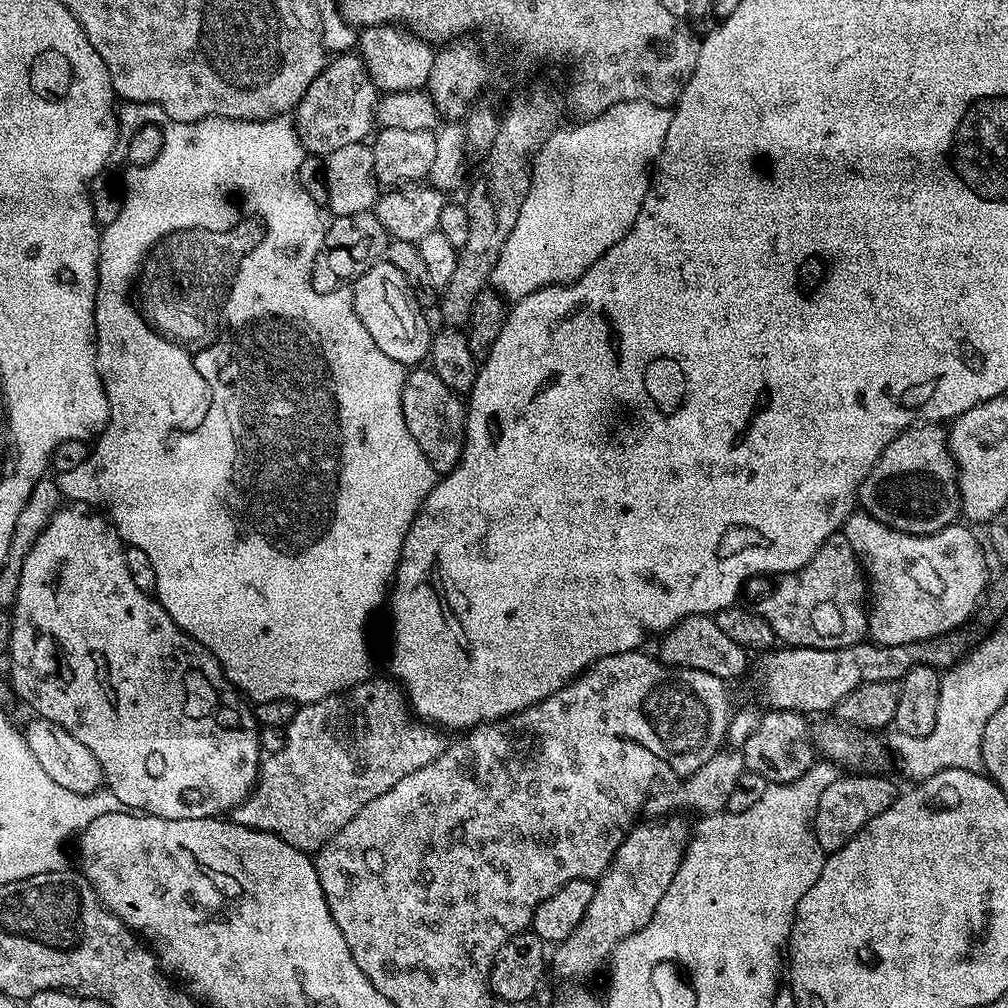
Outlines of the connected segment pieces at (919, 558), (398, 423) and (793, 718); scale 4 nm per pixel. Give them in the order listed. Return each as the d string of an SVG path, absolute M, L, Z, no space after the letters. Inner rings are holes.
M863 510L853 511L844 523L842 534L860 561L870 589L867 635L871 643L913 644L964 626L990 584L989 557L986 552L984 557L971 531L975 532L957 522L933 536L910 536L885 527Z
M287 115L278 116L270 120L231 120L221 116L207 116L204 120L195 120L190 124L192 130L192 154L184 154L190 162L168 162L166 158L154 158L146 166L137 168L129 167L128 173L122 179L122 210L114 222L103 225L100 238L100 286L96 290L96 309L94 310L94 322L96 323L96 365L100 371L100 377L104 383L104 393L108 395L108 425L103 432L95 437L94 447L89 451L86 462L77 466L74 470L66 470L59 473L58 483L60 494L65 501L75 502L80 506L91 506L96 510L103 510L107 519L111 521L116 530L116 535L129 548L142 550L150 558L154 565L156 575L155 599L174 618L176 625L186 634L190 634L195 640L203 642L206 651L210 652L220 667L227 670L228 681L233 684L249 701L257 705L269 703L272 700L291 700L293 704L313 704L327 696L333 696L335 692L347 692L355 684L363 684L365 680L373 675L372 652L368 649L368 623L376 611L385 607L388 594L392 586L392 577L396 575L396 567L400 565L402 546L406 542L406 534L414 522L414 518L420 513L424 504L424 497L430 494L430 490L436 485L438 474L426 462L426 454L414 442L403 421L402 390L406 377L405 365L394 362L392 358L386 358L378 346L374 346L374 338L366 334L366 326L358 318L354 310L351 291L347 287L340 286L337 292L315 292L312 289L312 267L318 264L318 253L324 247L324 234L326 231L326 220L320 217L321 205L315 204L302 190L300 179L296 173L297 164L254 164L254 135L256 128L284 128L285 138L296 138L296 129L293 121ZM164 164L174 164L176 174L186 176L168 176Z
M775 710L765 711L765 716L762 716L756 723L756 729L749 734L746 742L742 746L742 751L744 754L744 767L747 771L753 772L754 774L762 774L762 778L766 778L769 784L789 784L790 782L794 782L798 778L802 778L804 774L806 774L806 770L810 770L812 764L817 763L818 760L818 749L814 743L814 732L810 727L808 729L808 724L803 715L798 712L777 712Z

